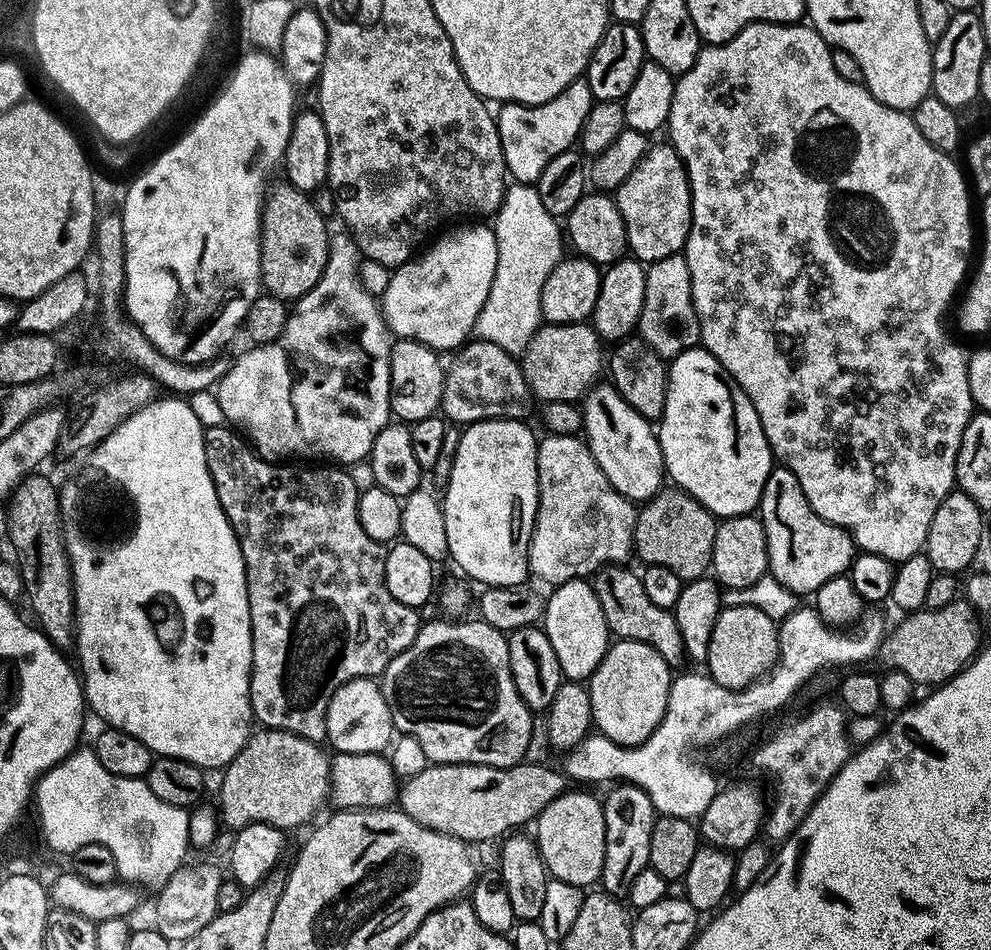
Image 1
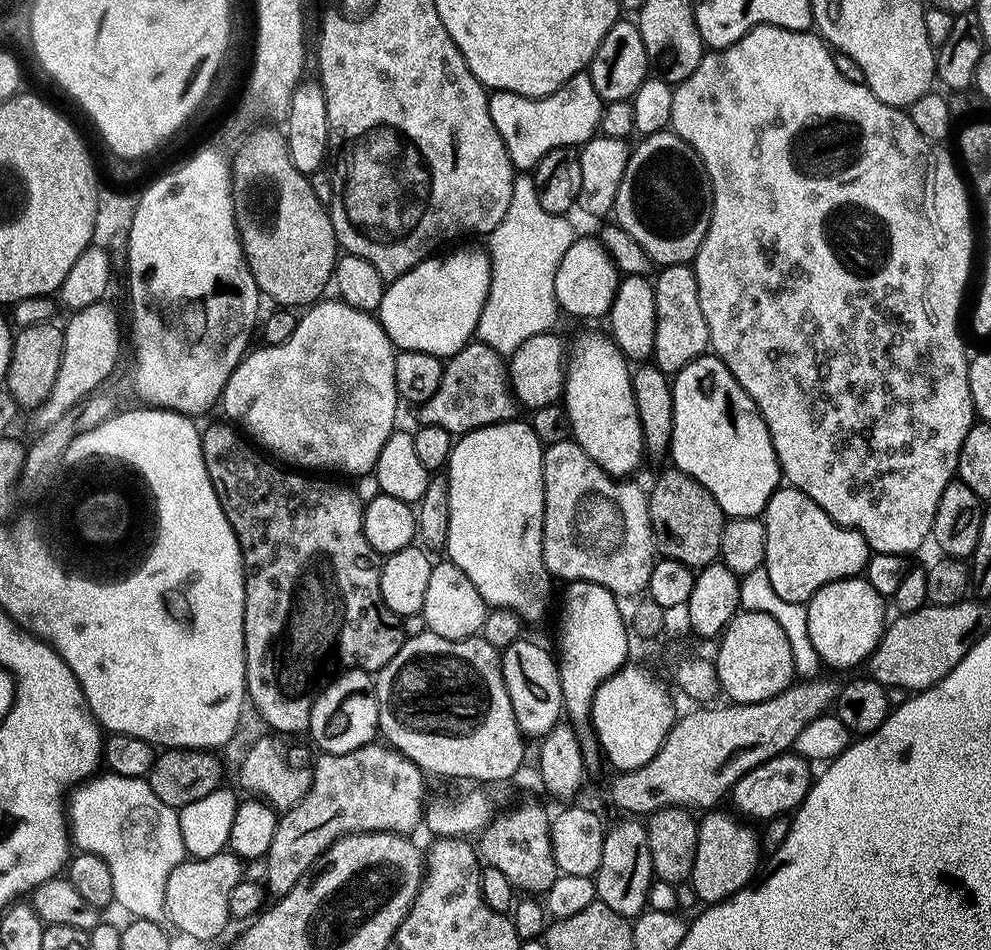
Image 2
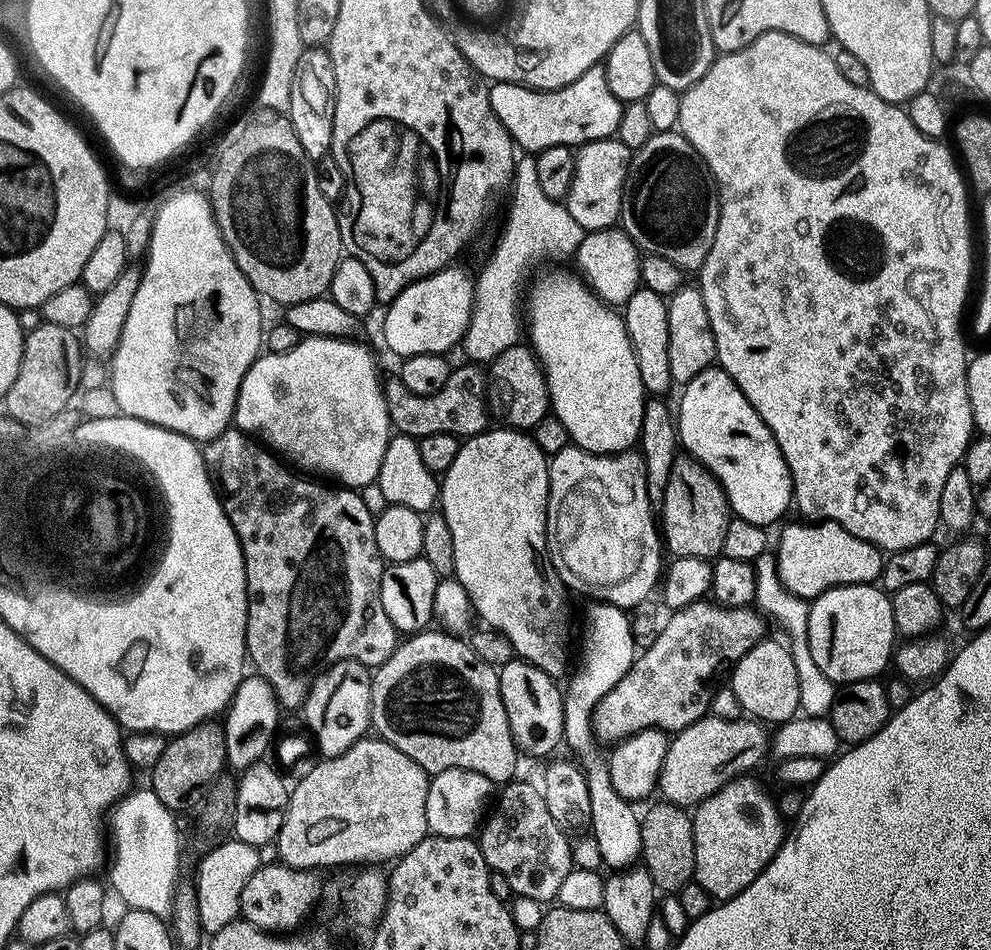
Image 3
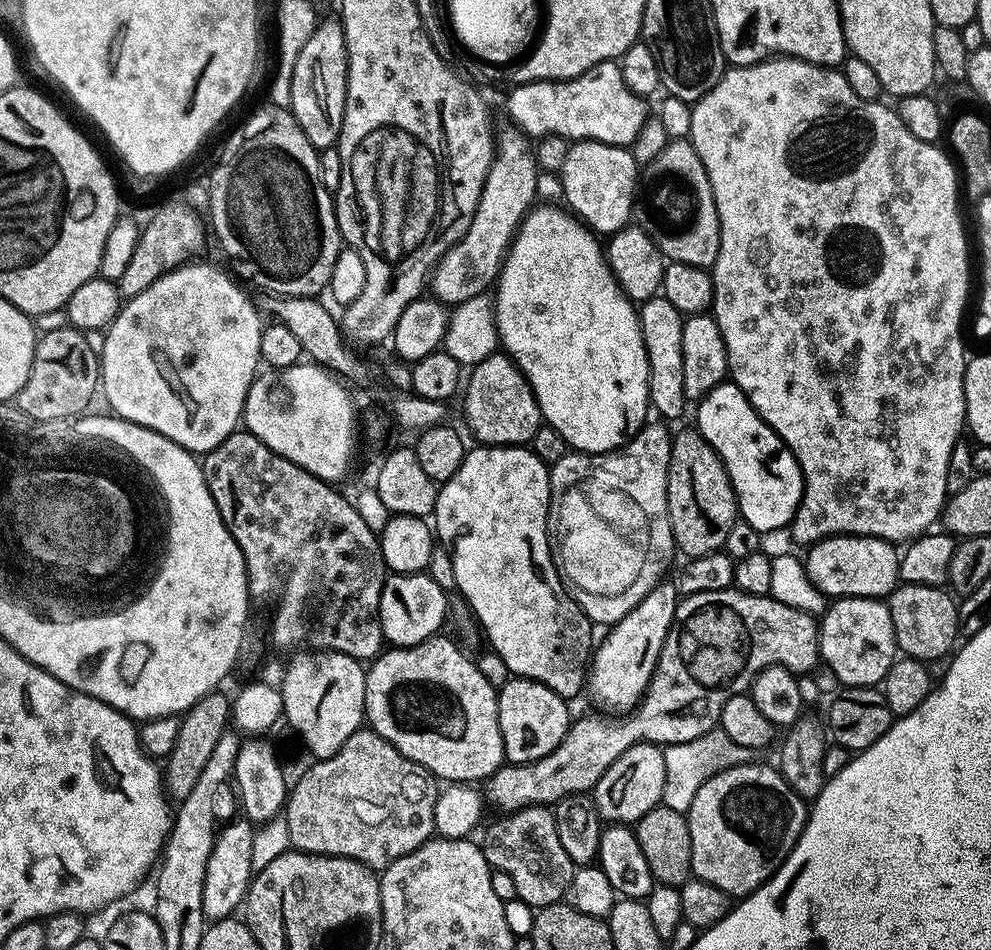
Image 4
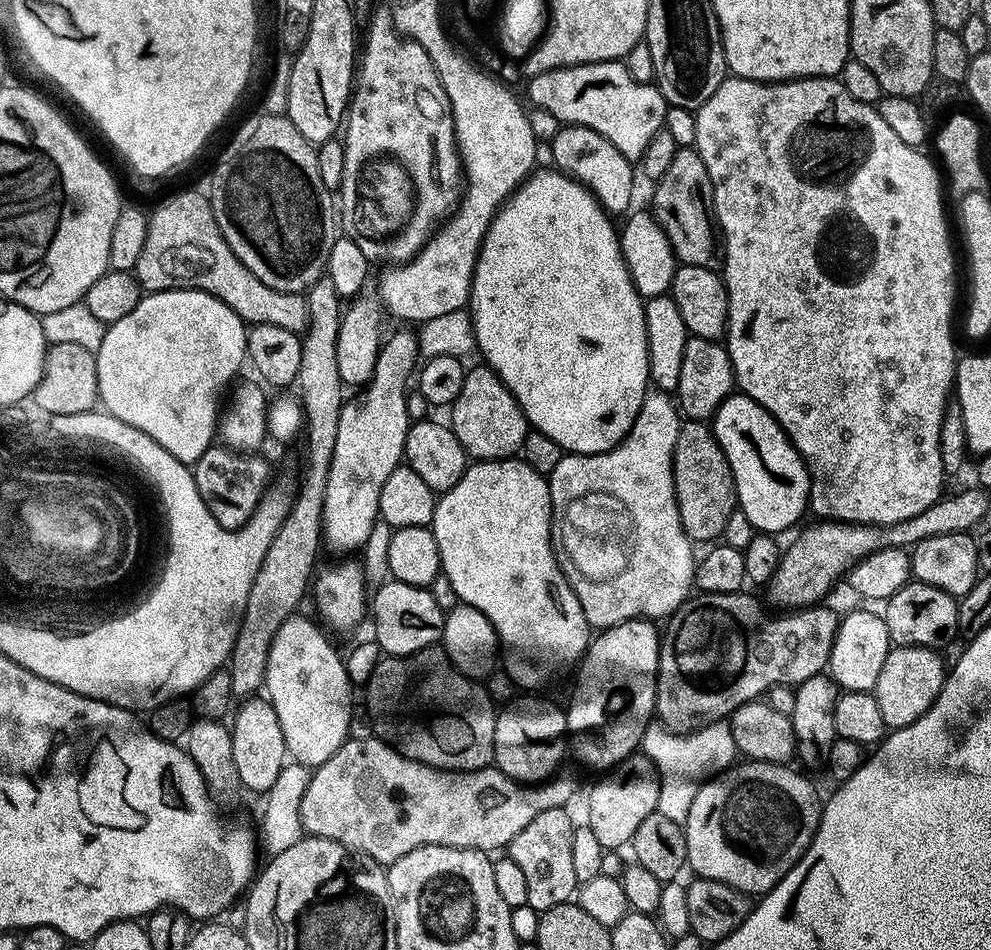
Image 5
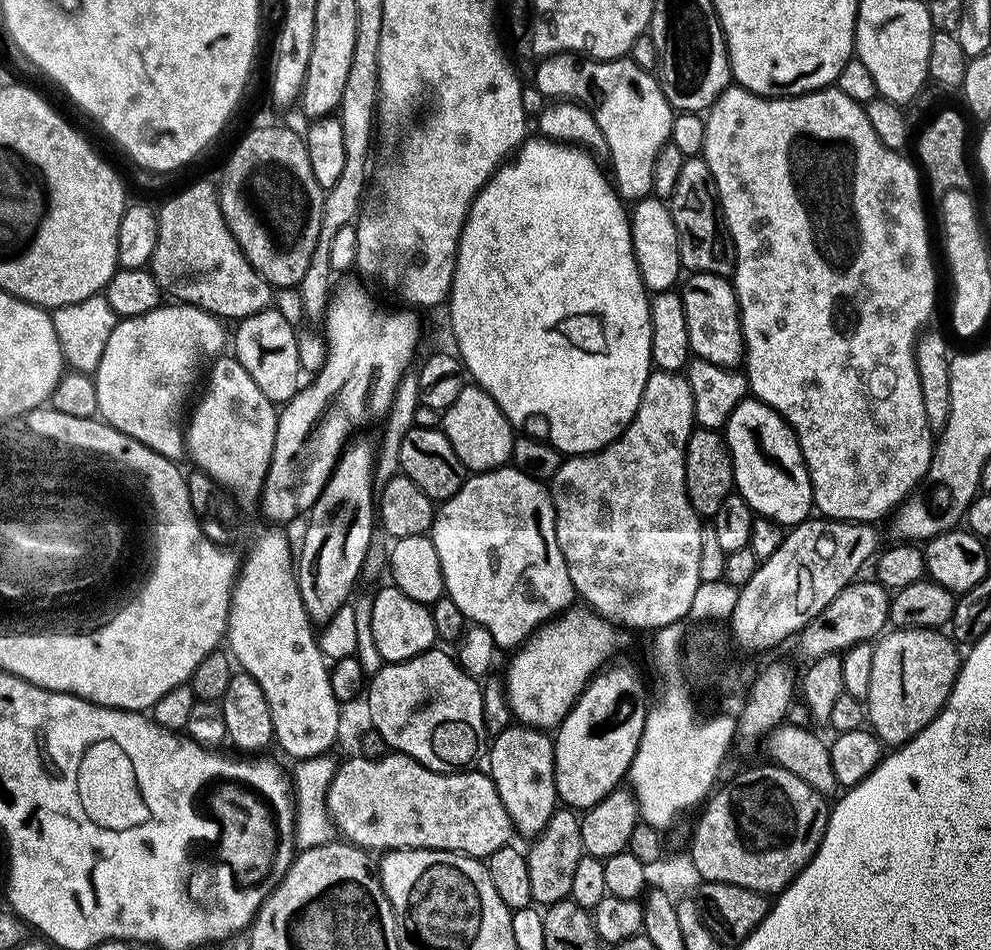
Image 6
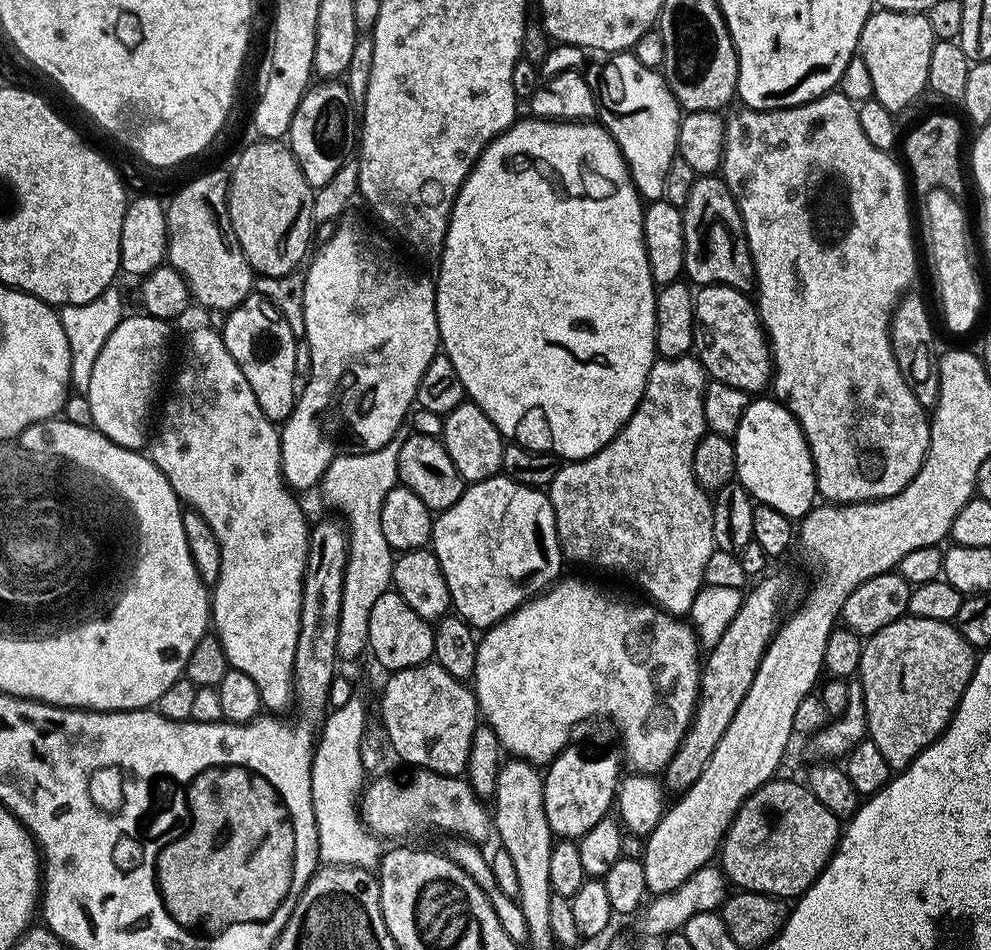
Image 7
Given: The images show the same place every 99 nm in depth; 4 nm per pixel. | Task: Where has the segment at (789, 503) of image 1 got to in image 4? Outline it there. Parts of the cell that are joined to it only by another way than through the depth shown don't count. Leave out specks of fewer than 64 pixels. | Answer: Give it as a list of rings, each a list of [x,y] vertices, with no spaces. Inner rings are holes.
[[[826,536],[807,549],[803,566],[810,582],[824,597],[861,596],[864,599],[888,598],[901,583],[897,545],[873,536]]]

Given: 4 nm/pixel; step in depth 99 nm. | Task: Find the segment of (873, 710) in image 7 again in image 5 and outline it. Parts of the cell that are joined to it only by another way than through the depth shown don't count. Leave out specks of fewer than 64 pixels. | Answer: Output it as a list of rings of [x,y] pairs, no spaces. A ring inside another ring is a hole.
[[[918,645],[892,646],[886,654],[878,673],[874,695],[878,704],[878,711],[882,714],[885,729],[895,730],[910,726],[938,698],[944,685],[946,664],[935,648],[924,648]]]

